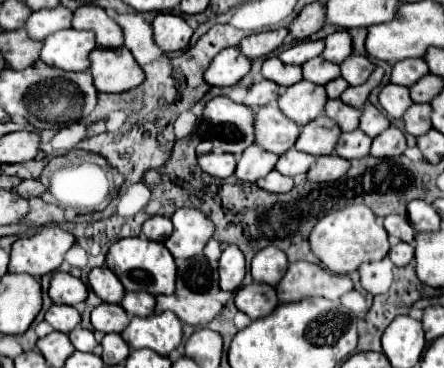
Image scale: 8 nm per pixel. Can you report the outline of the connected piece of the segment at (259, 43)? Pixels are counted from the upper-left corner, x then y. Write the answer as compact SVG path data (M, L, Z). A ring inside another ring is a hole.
M285 27L277 29L277 31L267 31L267 33L255 33L247 39L243 39L239 49L249 59L265 57L265 55L273 53L275 49L279 49L285 43L287 35L289 35L289 29L285 29Z

